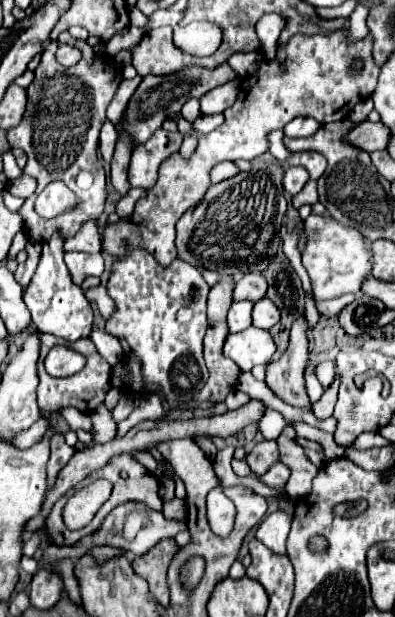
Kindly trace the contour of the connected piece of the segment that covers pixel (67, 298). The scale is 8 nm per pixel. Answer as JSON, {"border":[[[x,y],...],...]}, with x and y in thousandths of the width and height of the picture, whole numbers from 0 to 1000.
{"border":[[[142,374],[122,391],[111,391],[111,407],[101,429],[76,455],[76,462],[61,472],[61,491],[71,504],[81,507],[81,520],[96,536],[142,543],[172,556],[187,556],[197,549],[213,549],[233,536],[233,498],[218,485],[213,472],[182,459],[172,433],[162,426],[162,384],[152,374]]]}

